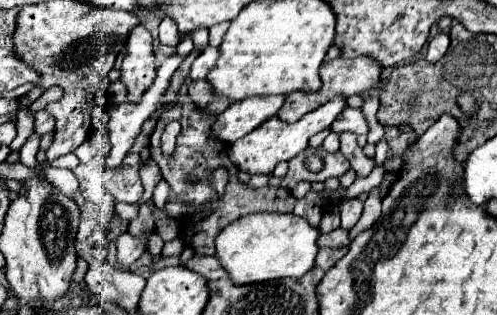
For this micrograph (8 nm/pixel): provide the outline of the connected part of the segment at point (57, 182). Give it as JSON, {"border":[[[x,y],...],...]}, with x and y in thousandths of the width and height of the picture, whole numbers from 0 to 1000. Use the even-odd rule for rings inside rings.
{"border":[[[99,530],[91,540],[91,562],[117,606],[149,635],[159,581],[143,540]]]}

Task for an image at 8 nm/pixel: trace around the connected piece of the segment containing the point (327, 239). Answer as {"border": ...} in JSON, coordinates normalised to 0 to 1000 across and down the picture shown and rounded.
{"border":[[[674,727],[642,752],[642,784],[694,784],[702,778],[702,752],[694,727]]]}

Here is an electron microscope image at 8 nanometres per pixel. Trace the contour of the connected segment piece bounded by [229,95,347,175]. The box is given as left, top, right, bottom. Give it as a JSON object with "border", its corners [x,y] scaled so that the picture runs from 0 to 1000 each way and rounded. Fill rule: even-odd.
{"border":[[[682,302],[682,308],[670,308],[658,333],[646,333],[642,346],[618,359],[614,371],[606,371],[594,390],[577,390],[577,384],[569,384],[561,371],[545,371],[541,384],[533,384],[529,397],[521,397],[513,416],[505,416],[493,435],[485,435],[481,448],[473,448],[465,460],[465,473],[461,473],[461,498],[465,498],[465,511],[481,537],[489,537],[489,543],[497,543],[505,556],[513,556],[513,549],[545,549],[561,511],[581,511],[598,486],[606,486],[610,473],[618,473],[618,448],[630,429],[662,410],[666,390],[674,384],[674,371],[694,340],[698,340],[698,308]]]}

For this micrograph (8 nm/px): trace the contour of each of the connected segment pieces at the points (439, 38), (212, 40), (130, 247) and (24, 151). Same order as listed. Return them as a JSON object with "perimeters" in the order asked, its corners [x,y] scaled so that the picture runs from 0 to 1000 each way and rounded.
{"perimeters":[[[[899,98],[879,105],[879,111],[867,124],[863,149],[859,149],[859,194],[867,194],[867,200],[883,194],[883,187],[899,168],[899,149],[903,149],[903,105],[899,105]]],[[[457,67],[457,79],[429,79],[429,86],[421,92],[421,143],[441,149],[441,143],[449,137],[449,111],[453,111],[453,98],[457,98],[461,79],[465,79],[461,67]]],[[[247,740],[239,746],[243,759],[235,759],[235,822],[231,822],[231,848],[235,860],[256,860],[264,835],[272,835],[284,803],[292,797],[292,778],[296,778],[296,752],[288,759],[276,759],[276,752],[264,752],[260,740]]],[[[62,422],[62,435],[50,448],[50,460],[42,467],[42,514],[54,530],[74,530],[78,514],[70,502],[70,486],[74,486],[74,473],[78,473],[78,460],[70,460],[70,454],[78,454],[82,448],[82,429],[78,422]]]]}

